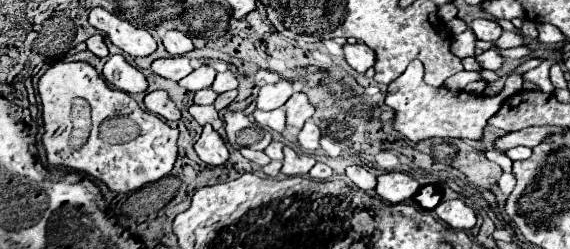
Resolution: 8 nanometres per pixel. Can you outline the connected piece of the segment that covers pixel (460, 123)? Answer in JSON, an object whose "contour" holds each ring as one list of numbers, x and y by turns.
{"contour":[[412,61,408,69,388,85,386,105,396,111,394,129,400,131,410,141,422,141,428,137,460,137,460,139,480,139,486,121,500,109,510,95,522,90,522,74,513,73,506,81,500,95,484,97,470,95,466,91,448,91,446,87,430,87,424,83,424,67,420,61]]}

